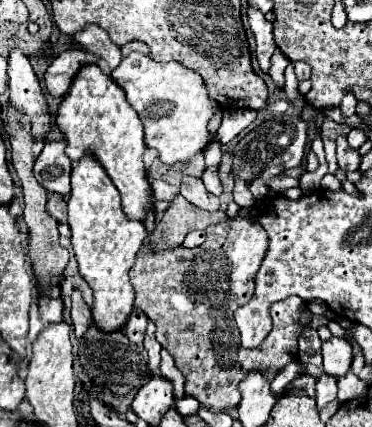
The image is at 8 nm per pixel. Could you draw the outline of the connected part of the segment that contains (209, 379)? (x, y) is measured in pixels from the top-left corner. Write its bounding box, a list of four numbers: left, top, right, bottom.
[129,219,313,411]

